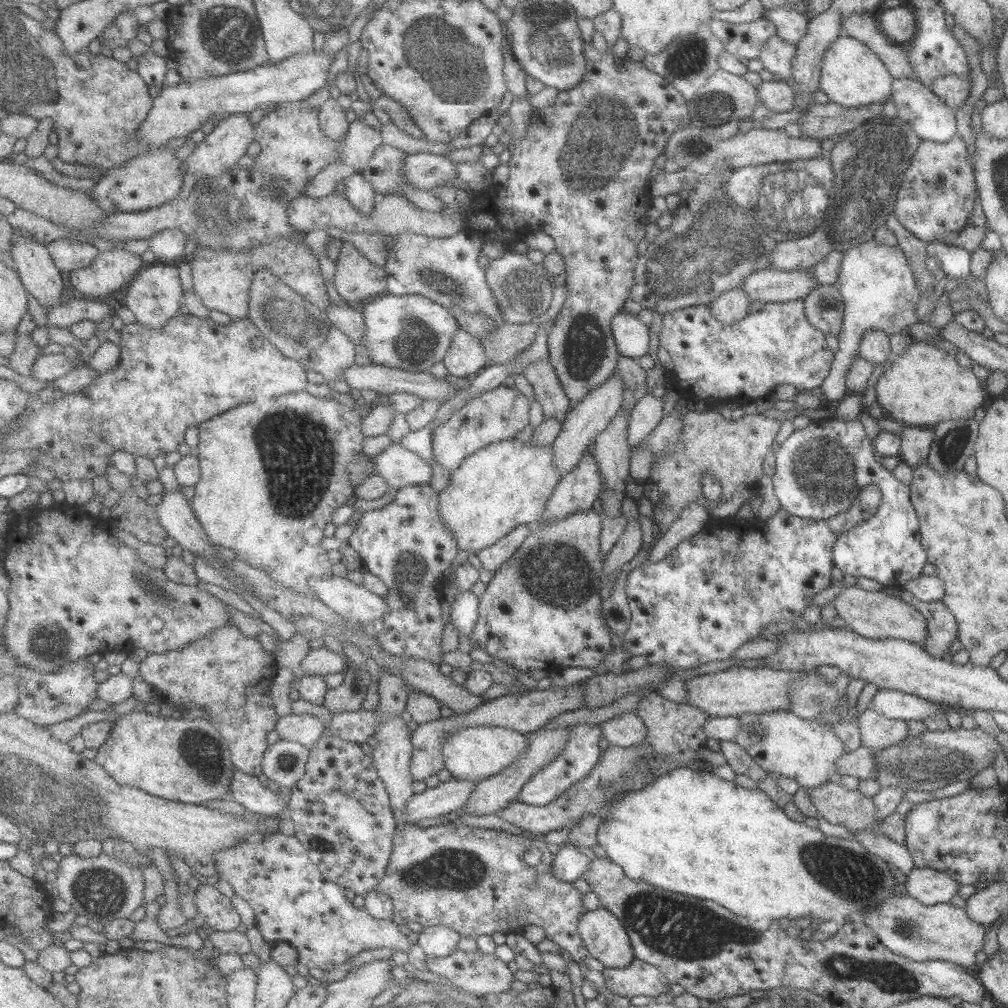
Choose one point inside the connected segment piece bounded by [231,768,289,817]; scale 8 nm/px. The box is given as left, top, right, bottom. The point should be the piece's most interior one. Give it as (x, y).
(247, 790)

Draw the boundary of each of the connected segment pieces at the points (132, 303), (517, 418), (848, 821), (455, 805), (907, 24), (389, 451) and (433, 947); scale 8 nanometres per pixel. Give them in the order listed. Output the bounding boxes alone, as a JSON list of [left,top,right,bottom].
[[125,263,185,329],[433,384,529,473],[805,780,881,833],[408,777,478,822],[878,6,917,45],[375,442,433,488],[417,925,461,957]]

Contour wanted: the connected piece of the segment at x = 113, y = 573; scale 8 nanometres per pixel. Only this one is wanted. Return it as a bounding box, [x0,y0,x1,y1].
[3,503,232,673]

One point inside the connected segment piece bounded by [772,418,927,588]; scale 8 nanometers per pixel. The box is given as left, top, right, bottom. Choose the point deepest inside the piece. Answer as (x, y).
(819, 469)

